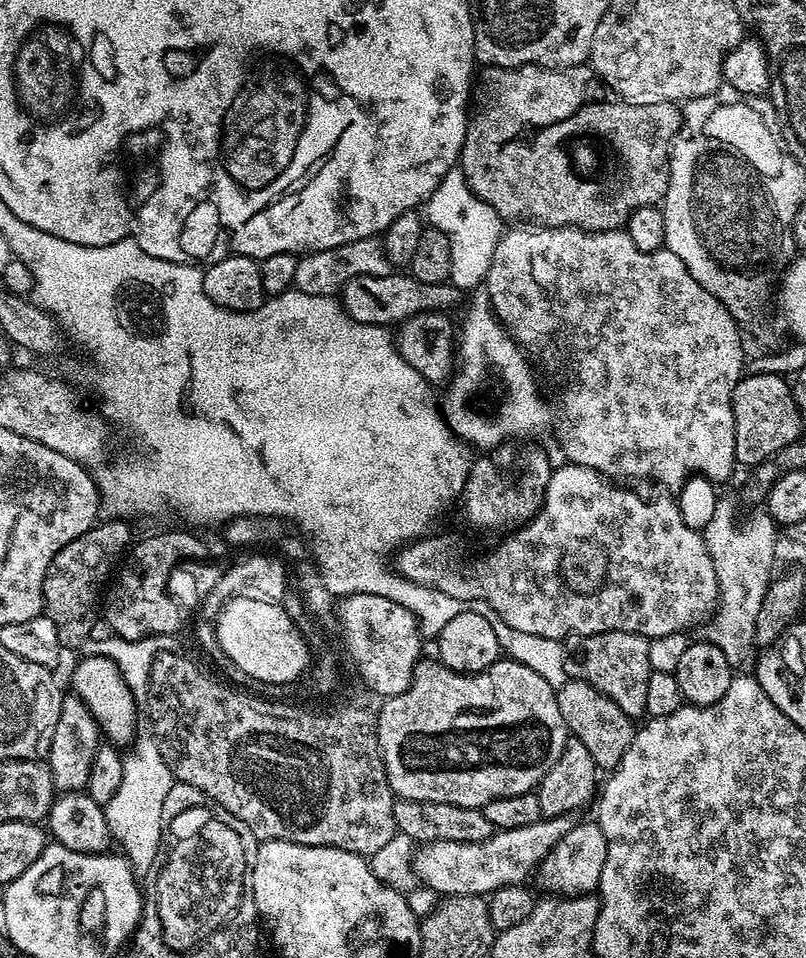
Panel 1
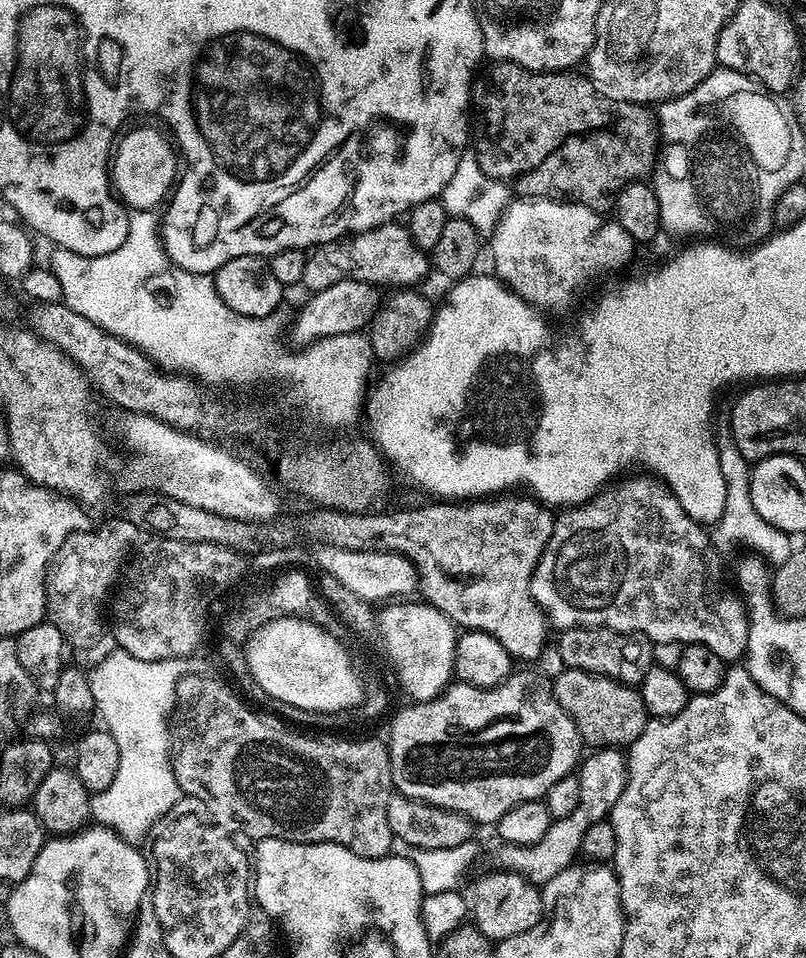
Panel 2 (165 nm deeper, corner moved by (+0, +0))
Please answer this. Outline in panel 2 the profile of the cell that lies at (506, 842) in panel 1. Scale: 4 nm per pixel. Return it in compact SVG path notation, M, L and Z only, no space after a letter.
M598 748L588 753L581 759L578 765L580 781L580 797L574 810L564 818L553 820L550 830L534 846L525 848L505 847L504 860L509 869L525 876L527 880L537 886L543 886L550 882L562 870L577 863L584 847L586 830L599 820L607 820L611 817L612 808L622 798L622 790L628 781L628 757L618 748Z

